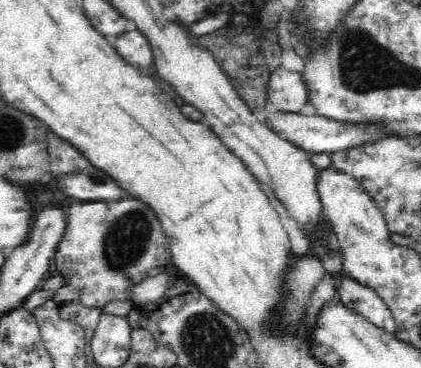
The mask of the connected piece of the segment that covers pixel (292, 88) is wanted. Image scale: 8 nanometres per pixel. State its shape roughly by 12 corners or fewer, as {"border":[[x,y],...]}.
{"border":[[277,68],[267,104],[299,113],[307,103],[301,74]]}

